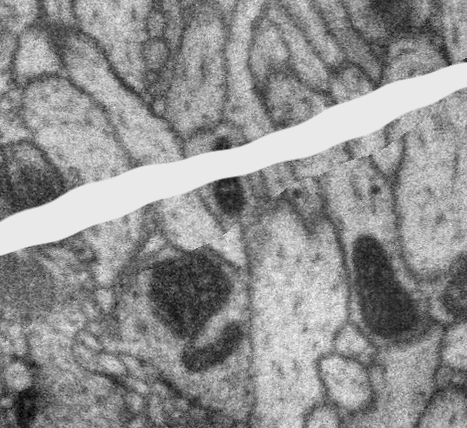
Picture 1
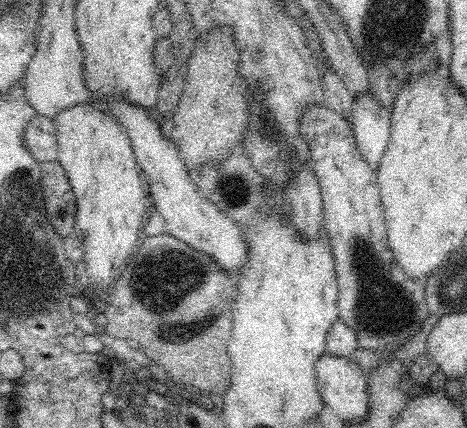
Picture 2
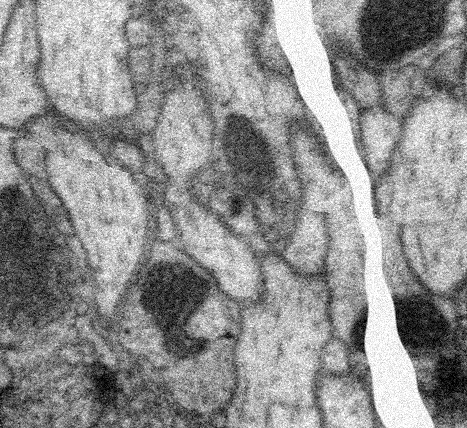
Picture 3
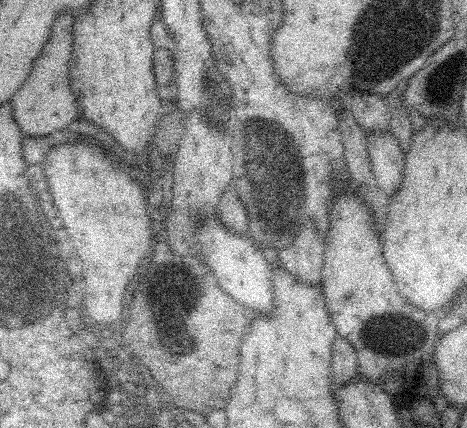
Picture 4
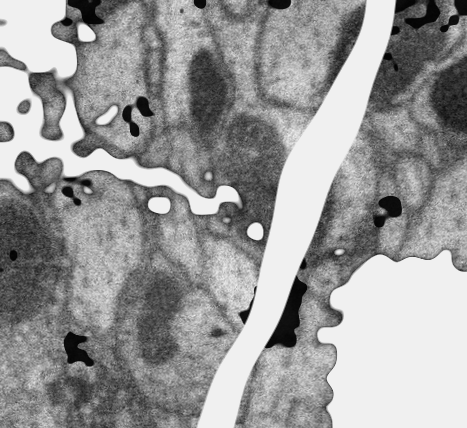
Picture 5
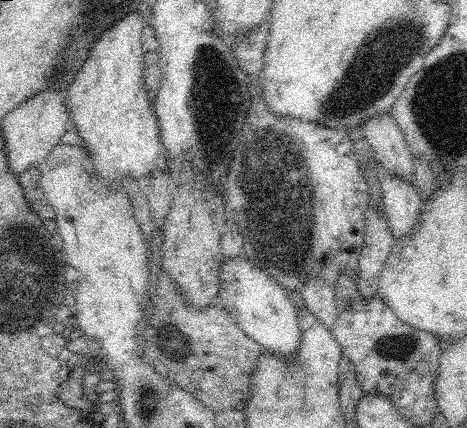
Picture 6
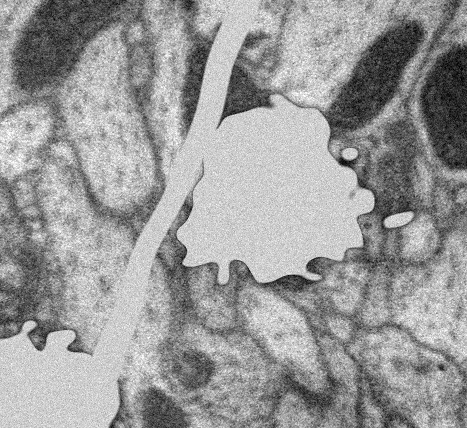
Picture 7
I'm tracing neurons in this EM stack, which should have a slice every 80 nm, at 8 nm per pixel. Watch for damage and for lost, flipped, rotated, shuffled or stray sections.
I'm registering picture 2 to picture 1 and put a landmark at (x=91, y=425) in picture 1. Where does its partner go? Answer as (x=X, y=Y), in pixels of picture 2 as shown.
(x=81, y=403)

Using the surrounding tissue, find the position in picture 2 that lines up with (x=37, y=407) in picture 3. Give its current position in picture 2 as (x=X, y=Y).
(x=47, y=391)

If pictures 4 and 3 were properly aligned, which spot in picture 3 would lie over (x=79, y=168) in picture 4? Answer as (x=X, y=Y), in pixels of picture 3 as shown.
(x=79, y=176)

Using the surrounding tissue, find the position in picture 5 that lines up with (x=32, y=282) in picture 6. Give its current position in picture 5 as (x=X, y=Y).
(x=21, y=274)

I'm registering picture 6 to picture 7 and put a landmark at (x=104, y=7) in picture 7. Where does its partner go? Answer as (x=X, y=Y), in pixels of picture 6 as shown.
(x=118, y=15)

